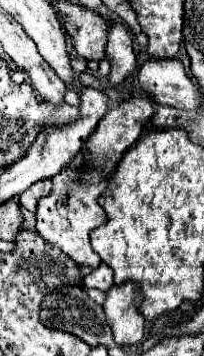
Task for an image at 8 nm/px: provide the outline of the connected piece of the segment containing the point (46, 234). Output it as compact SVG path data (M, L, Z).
M65 167L61 173L53 177L53 191L51 195L43 197L37 207L37 233L51 245L59 247L75 265L79 267L99 267L99 257L89 243L89 233L101 227L107 221L105 211L99 207L97 199L101 191L105 191L107 183L99 185L83 185L77 181L77 169Z

